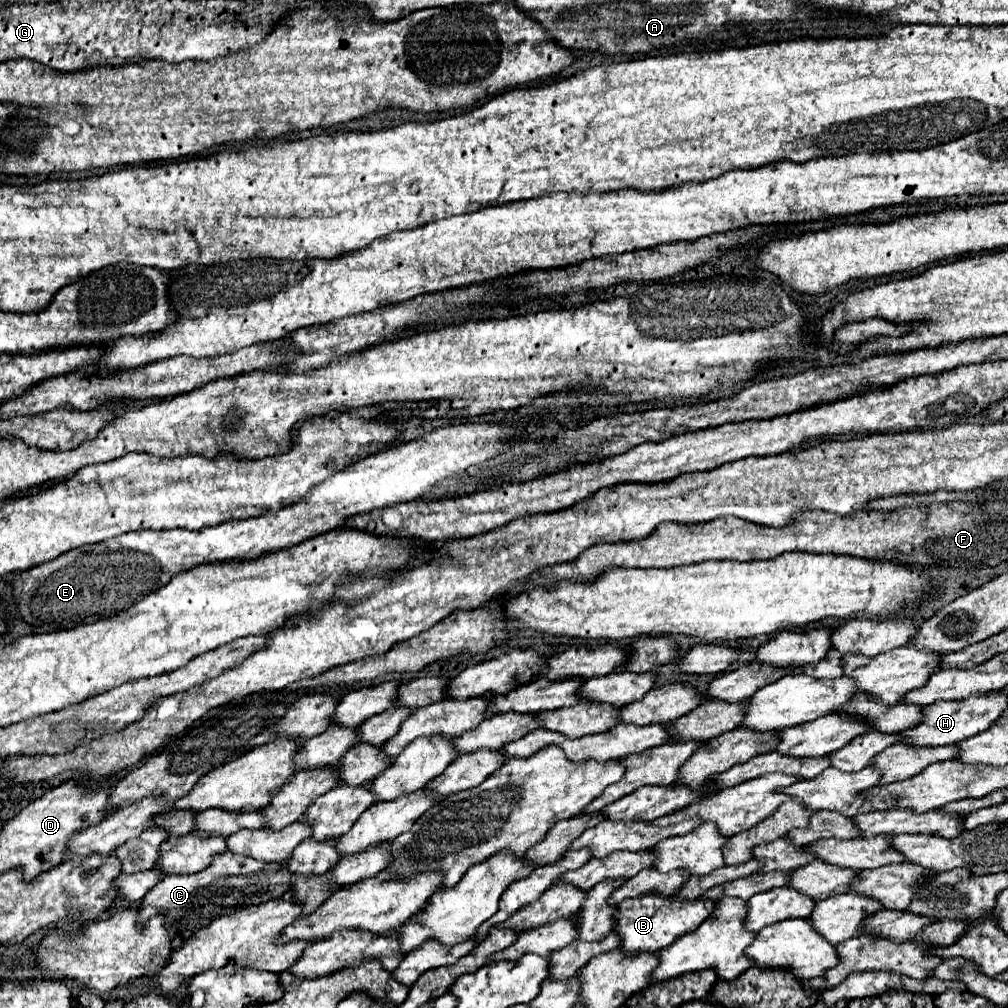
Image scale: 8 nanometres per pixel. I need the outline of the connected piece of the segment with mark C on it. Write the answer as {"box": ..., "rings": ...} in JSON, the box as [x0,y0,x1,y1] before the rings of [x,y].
{"box":[140,854,292,938],"rings":[[[218,854],[214,862],[194,874],[166,874],[156,888],[152,888],[140,906],[140,924],[144,924],[152,914],[160,912],[166,916],[168,928],[182,938],[206,928],[214,918],[250,904],[264,904],[270,898],[280,898],[290,890],[292,872],[286,864],[268,864],[240,854]]]}

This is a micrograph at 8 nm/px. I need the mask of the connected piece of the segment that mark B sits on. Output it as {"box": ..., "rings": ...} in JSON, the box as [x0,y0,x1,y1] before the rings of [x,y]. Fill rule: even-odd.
{"box":[616,892,714,952],"rings":[[[656,892],[622,900],[618,904],[616,932],[622,936],[622,948],[628,952],[658,952],[670,946],[680,936],[696,930],[714,910],[714,900],[680,900],[676,896],[662,896]]]}

